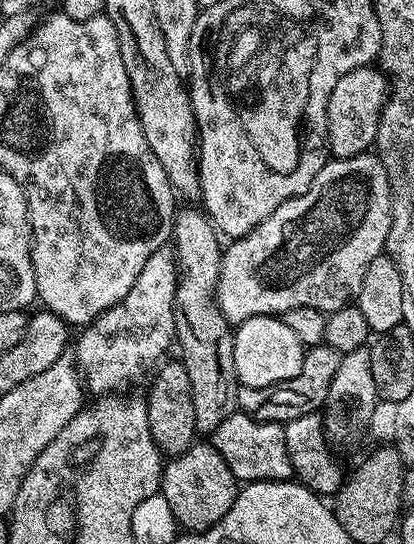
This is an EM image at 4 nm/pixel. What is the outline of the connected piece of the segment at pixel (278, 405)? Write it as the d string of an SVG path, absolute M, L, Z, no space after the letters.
M320 344L310 347L304 353L301 372L297 372L297 376L293 376L293 380L269 384L265 388L240 386L239 391L235 394L236 407L242 413L262 422L284 424L297 420L301 416L309 416L322 411L326 407L329 384L333 384L333 375L337 372L340 357L340 351L333 349L332 346Z

